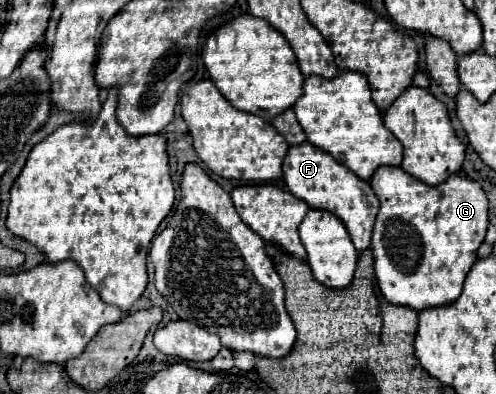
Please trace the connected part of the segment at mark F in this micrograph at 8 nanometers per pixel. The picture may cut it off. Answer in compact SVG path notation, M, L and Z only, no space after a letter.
M309 142L289 148L289 152L283 160L283 180L289 188L289 192L293 196L305 200L309 204L309 208L329 210L339 220L343 220L357 250L369 248L371 226L375 222L375 214L379 212L379 200L375 198L367 180L361 180L347 166L339 164L331 154L327 154L325 150L309 144Z

